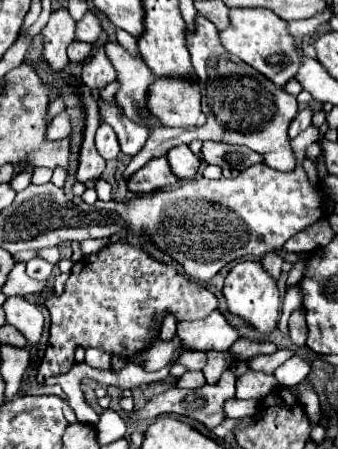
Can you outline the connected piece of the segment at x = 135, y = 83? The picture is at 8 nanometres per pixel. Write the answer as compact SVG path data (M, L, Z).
M109 41L105 45L105 55L109 57L111 65L117 71L117 83L119 89L115 93L115 101L121 105L123 113L133 119L139 125L145 125L149 131L153 131L159 125L159 119L151 115L147 107L147 95L151 81L157 77L153 71L143 63L139 51L129 53L121 43Z

